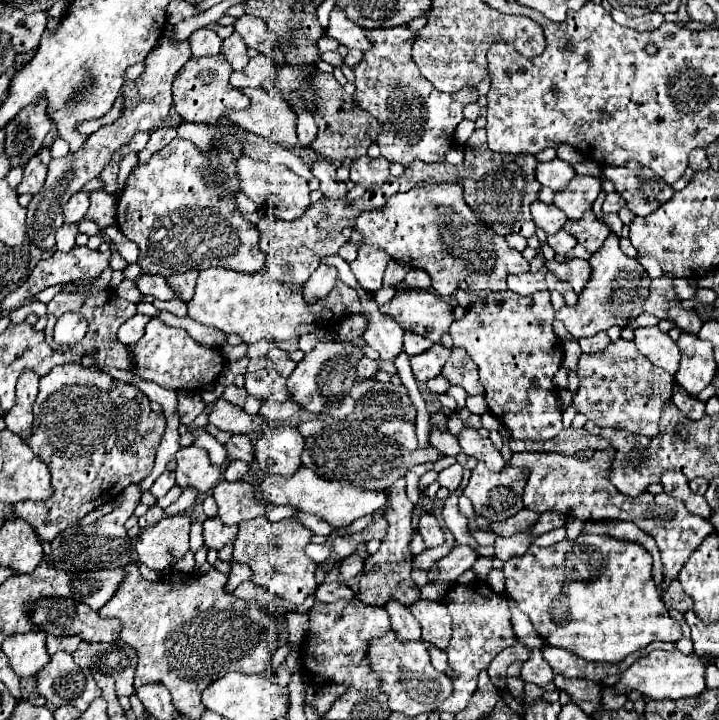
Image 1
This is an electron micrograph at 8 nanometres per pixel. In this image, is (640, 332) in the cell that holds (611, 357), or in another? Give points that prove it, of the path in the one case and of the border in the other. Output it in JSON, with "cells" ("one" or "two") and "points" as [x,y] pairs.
{"cells":"two","points":[[634,340],[637,349],[644,355],[644,358],[648,359],[648,362],[674,376]]}

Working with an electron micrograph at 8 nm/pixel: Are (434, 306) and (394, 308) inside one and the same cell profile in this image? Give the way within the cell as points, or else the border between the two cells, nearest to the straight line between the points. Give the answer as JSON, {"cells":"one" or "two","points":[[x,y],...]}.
{"cells":"one","points":[[415,306]]}

